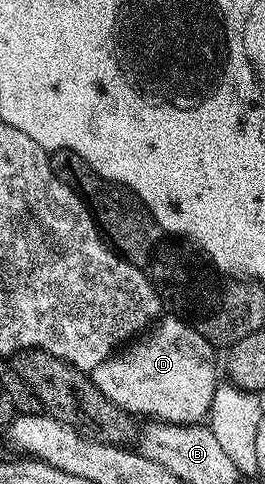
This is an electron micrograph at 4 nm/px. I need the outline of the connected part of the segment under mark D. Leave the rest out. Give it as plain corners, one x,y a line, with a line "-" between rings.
173,314
161,317
145,334
129,341
125,346
117,349
114,355
109,356
104,362
100,362
89,373
89,378
116,406
129,412
135,418
149,418
151,421
162,421
170,424
201,424
210,415
212,406
212,394
216,394
220,383
220,360
214,357
215,345
210,344
184,320
179,320

